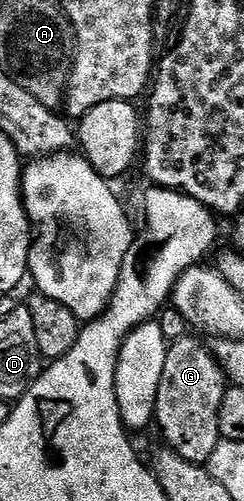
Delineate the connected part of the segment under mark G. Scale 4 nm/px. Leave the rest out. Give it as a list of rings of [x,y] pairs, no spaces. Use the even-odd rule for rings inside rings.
[[[184,336],[170,343],[165,356],[165,368],[161,371],[161,384],[157,384],[157,400],[155,401],[155,422],[163,433],[168,447],[181,455],[187,462],[196,464],[210,463],[213,452],[219,443],[219,409],[221,396],[225,389],[225,375],[219,367],[214,353],[203,342],[192,336]]]

